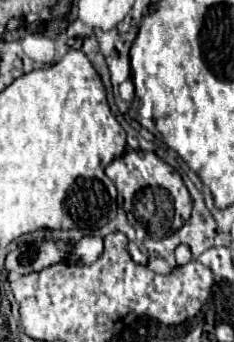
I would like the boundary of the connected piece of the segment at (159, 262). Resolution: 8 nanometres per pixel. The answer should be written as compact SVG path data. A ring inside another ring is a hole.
M152 259L152 261L148 263L148 267L150 267L154 273L160 273L160 275L168 275L168 273L172 273L172 271L176 269L176 265L168 263L166 259Z

